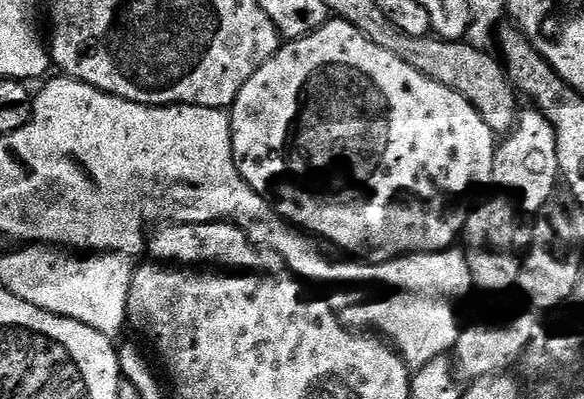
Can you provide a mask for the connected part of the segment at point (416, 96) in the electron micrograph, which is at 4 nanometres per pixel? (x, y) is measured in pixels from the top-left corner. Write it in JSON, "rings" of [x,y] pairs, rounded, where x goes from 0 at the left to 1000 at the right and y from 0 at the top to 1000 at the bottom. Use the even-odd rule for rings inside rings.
{"rings":[[[560,48],[546,73],[527,90],[491,100],[466,138],[466,148],[443,163],[442,175],[425,198],[425,208],[418,208],[392,286],[401,406],[416,449],[443,489],[455,496],[488,554],[553,607],[567,604],[575,622],[592,632],[587,637],[606,649],[652,659],[697,639],[755,637],[757,627],[772,622],[783,607],[777,604],[783,594],[786,602],[795,574],[795,534],[784,524],[771,524],[771,504],[764,494],[791,494],[817,464],[839,464],[849,336],[836,318],[836,308],[829,308],[808,258],[801,258],[795,238],[774,228],[765,213],[728,193],[724,183],[712,178],[712,168],[692,158],[692,148],[671,138],[671,128],[654,113],[637,108],[637,98],[603,68],[603,58],[584,48]]]}

